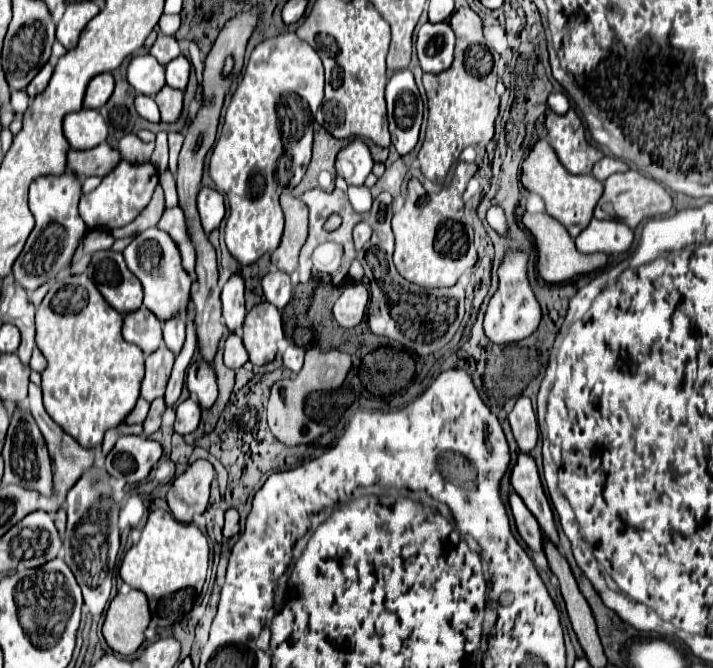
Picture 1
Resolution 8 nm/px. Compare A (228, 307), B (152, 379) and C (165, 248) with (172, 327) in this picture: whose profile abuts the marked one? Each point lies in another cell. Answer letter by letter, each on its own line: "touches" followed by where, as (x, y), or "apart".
A: apart
B: touches (168, 349)
C: touches (174, 316)

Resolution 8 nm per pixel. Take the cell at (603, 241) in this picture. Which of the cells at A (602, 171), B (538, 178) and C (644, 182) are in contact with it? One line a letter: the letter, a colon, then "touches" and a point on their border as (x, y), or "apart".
A: apart
B: touches (585, 227)
C: touches (615, 219)

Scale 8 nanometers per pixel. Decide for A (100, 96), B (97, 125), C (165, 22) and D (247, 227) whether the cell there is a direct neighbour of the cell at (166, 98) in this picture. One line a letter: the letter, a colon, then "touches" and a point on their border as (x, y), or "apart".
A: apart
B: apart
C: apart
D: apart

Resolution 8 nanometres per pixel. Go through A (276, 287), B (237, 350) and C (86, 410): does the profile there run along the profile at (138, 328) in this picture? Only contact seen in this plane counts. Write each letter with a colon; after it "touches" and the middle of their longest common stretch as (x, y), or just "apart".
A: apart
B: apart
C: touches (128, 341)

